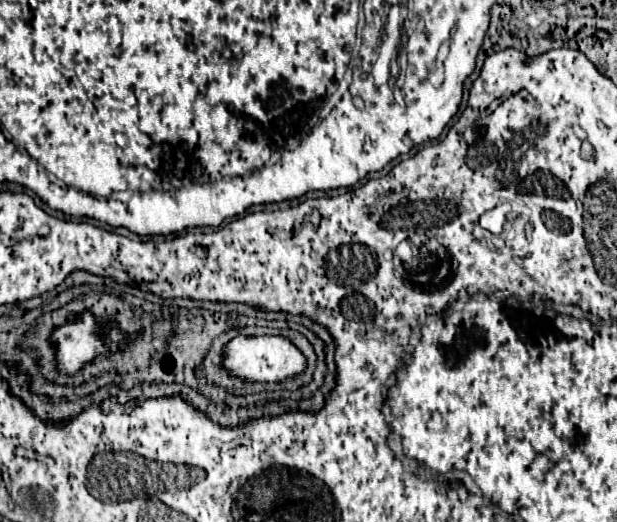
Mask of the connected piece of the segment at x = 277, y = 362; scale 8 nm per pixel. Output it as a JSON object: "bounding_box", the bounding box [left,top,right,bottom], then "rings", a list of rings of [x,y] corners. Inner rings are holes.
{"bounding_box":[225,335,305,381],"rings":[[[239,335],[231,343],[227,343],[225,367],[233,375],[243,377],[245,381],[285,381],[285,379],[303,371],[305,357],[285,337],[273,337],[273,335],[243,337],[243,335]]]}

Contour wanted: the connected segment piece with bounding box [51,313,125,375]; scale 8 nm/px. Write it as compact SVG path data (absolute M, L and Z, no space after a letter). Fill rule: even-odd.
M83 313L77 323L67 323L53 331L51 341L57 343L57 363L61 373L75 373L83 363L91 361L95 355L105 351L115 351L123 347L125 335L117 329L109 333L109 347L103 347L103 339L97 335L97 323L93 315Z

